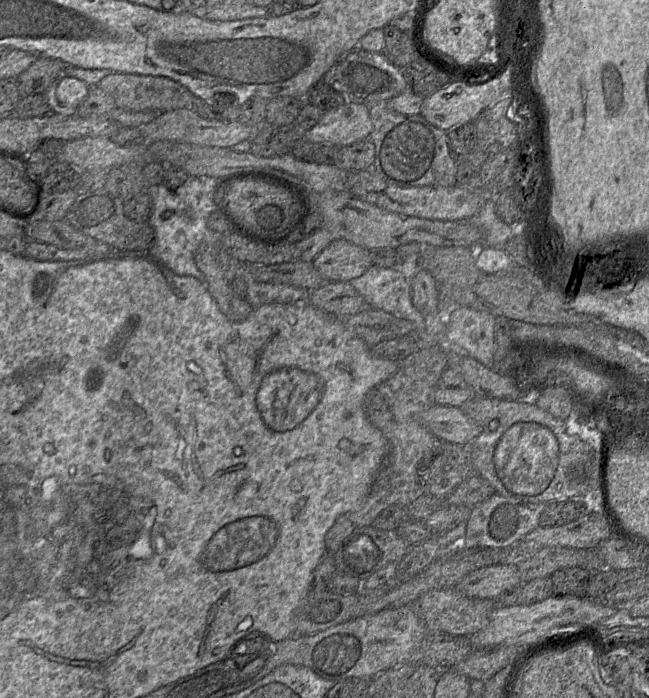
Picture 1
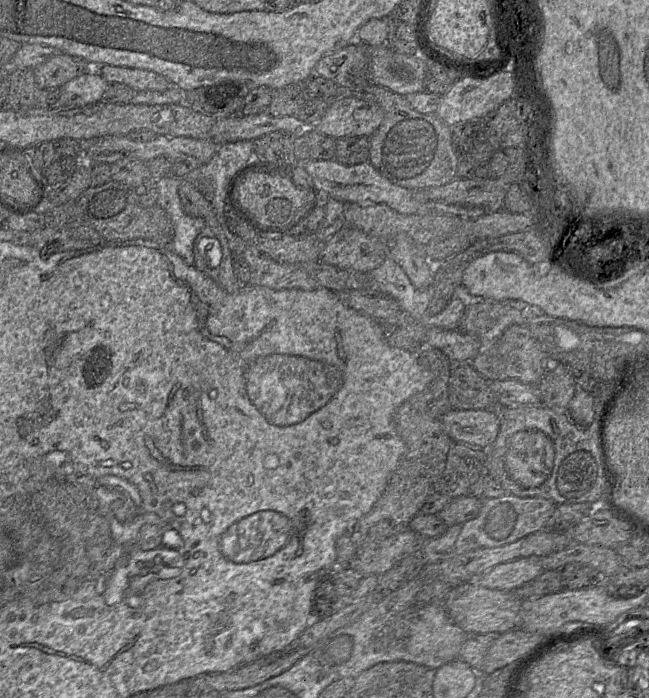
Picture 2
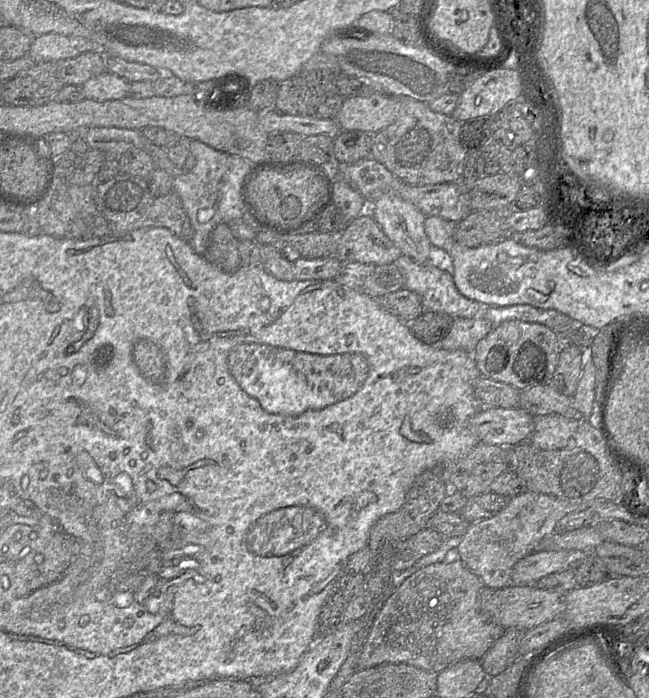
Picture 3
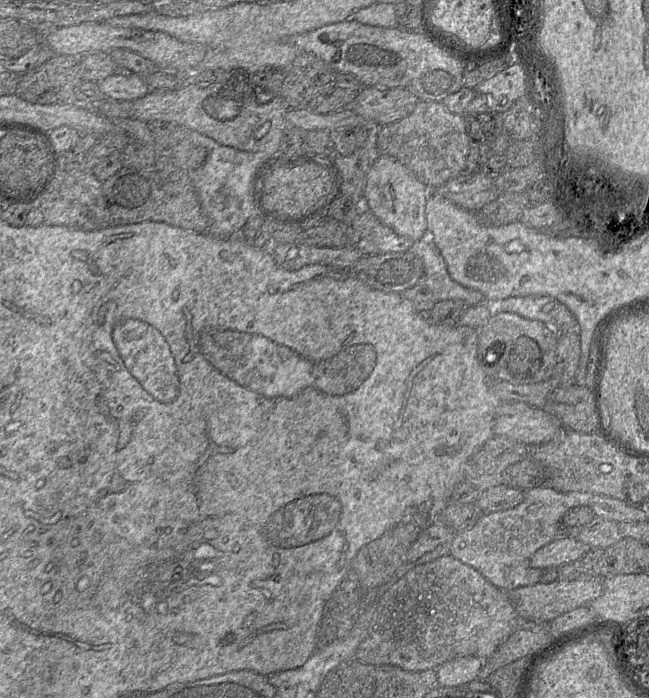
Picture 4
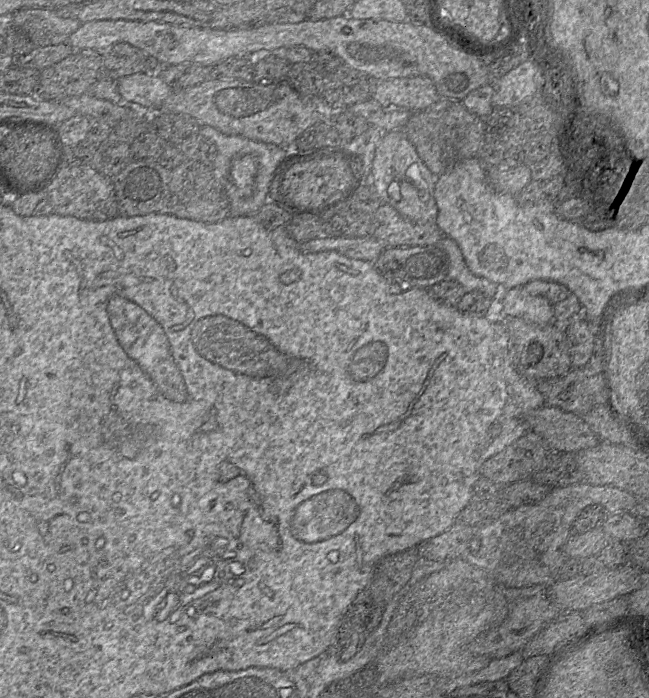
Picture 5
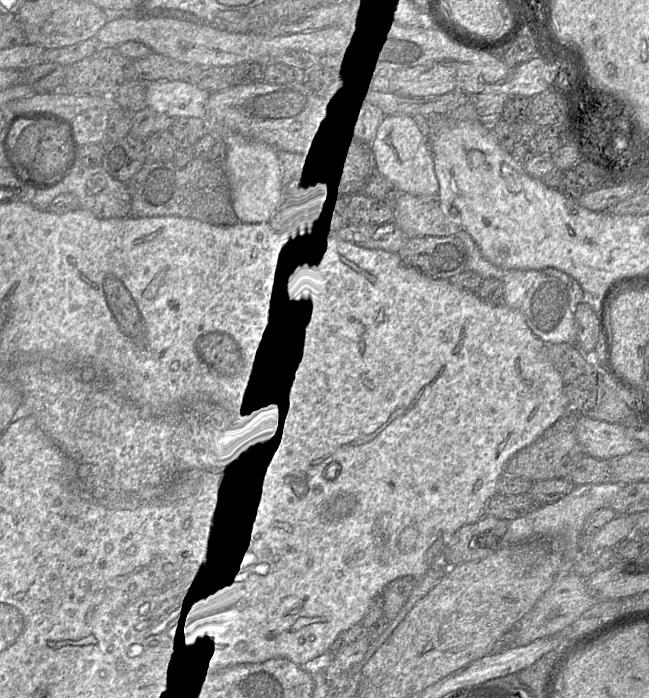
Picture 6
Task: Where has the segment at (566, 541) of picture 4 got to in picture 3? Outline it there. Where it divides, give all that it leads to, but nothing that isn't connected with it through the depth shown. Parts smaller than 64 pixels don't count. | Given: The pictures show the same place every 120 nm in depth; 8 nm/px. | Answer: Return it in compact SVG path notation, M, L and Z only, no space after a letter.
M567 551L531 552L512 569L513 585L532 585L550 574L569 569L572 553Z

